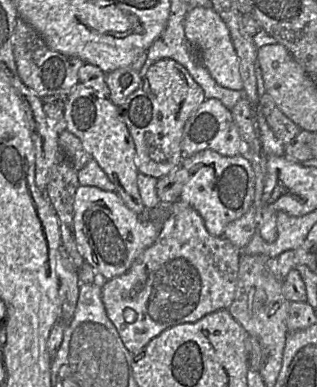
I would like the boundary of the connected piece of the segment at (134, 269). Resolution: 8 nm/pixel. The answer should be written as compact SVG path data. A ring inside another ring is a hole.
M182 201L171 204L171 214L162 224L155 242L124 274L102 281L101 297L107 316L130 353L144 348L164 330L182 323L194 323L207 314L228 309L235 299L242 251L229 240L211 235L200 214Z

